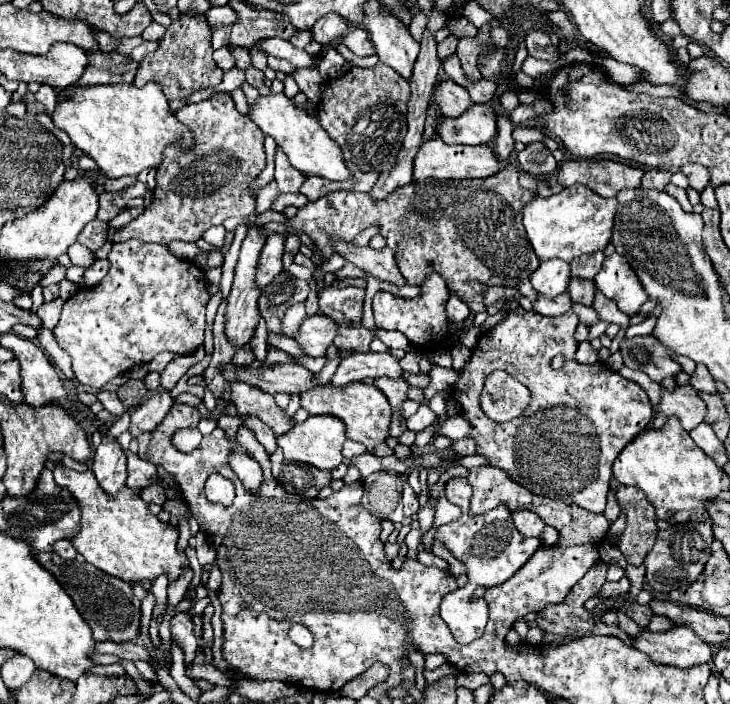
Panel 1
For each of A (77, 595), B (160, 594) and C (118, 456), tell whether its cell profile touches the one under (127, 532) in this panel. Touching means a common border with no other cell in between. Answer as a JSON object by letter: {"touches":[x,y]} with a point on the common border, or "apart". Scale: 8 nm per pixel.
{"A":{"touches":[91,564]},"B":{"touches":[162,573]},"C":{"touches":[102,487]}}

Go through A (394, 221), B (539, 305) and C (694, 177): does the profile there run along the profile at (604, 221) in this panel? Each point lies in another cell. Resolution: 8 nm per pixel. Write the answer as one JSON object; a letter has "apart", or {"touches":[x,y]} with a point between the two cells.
{"A":{"touches":[525,230]},"B":"apart","C":"apart"}

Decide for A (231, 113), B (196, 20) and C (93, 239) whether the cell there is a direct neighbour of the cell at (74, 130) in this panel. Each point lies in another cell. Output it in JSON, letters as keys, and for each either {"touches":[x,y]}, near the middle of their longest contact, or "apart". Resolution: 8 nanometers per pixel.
{"A":{"touches":[176,143]},"B":{"touches":[157,83]},"C":"apart"}

